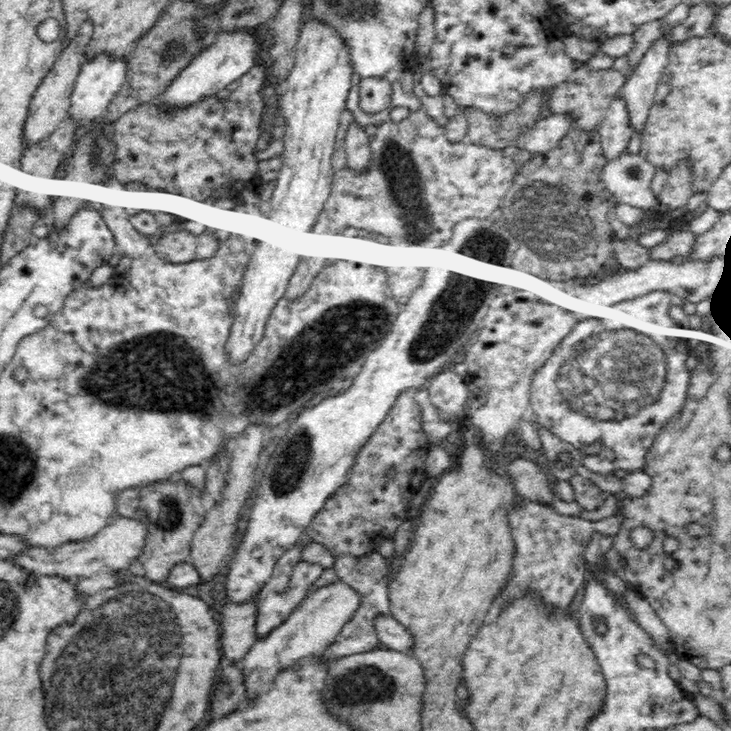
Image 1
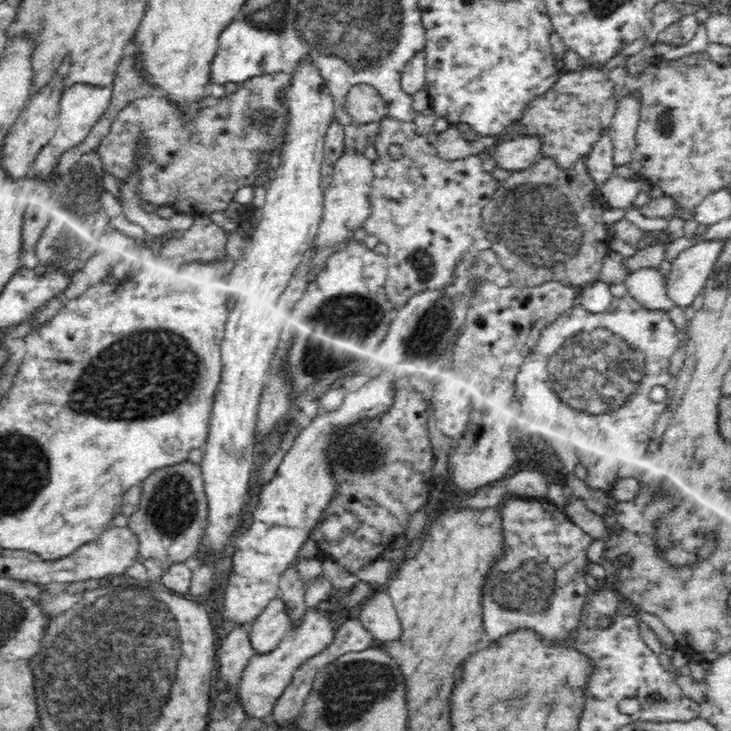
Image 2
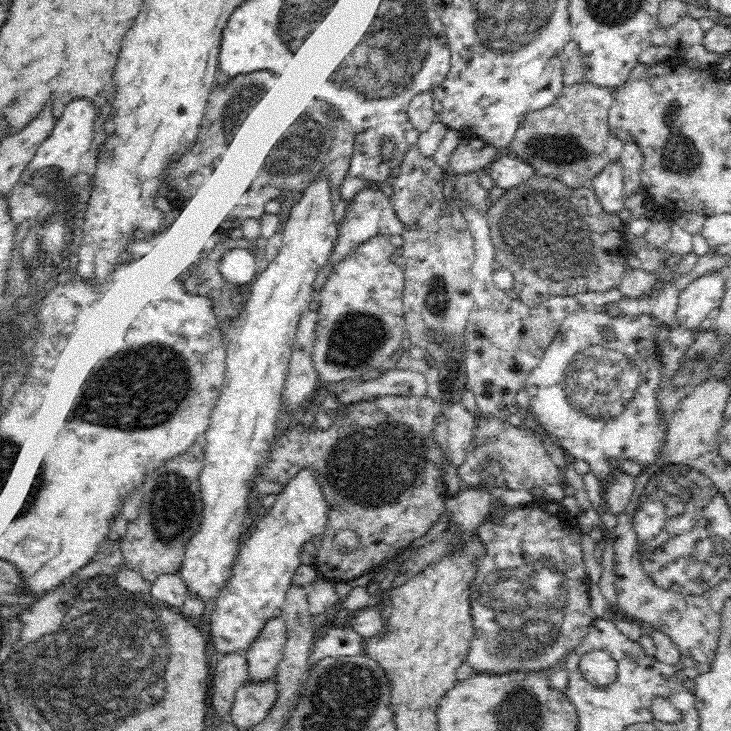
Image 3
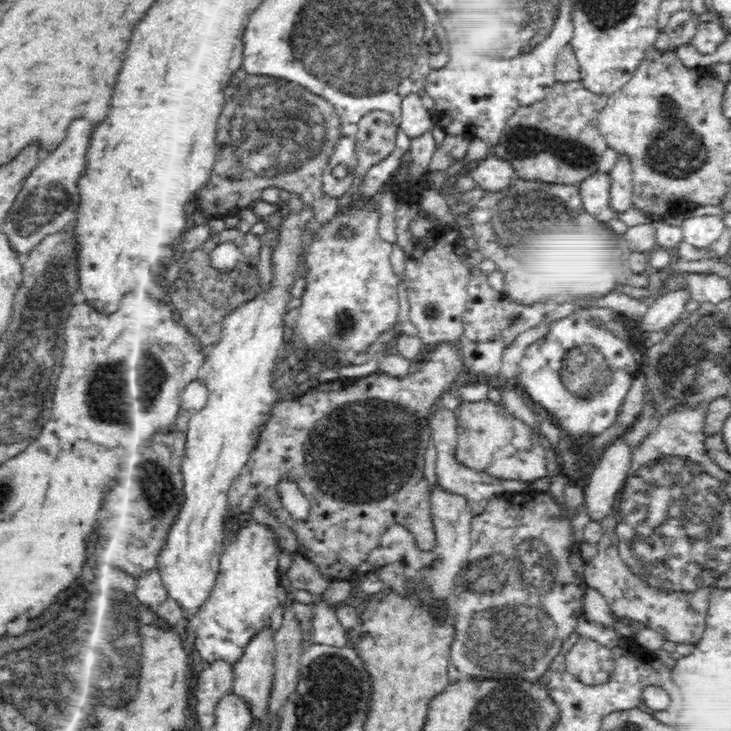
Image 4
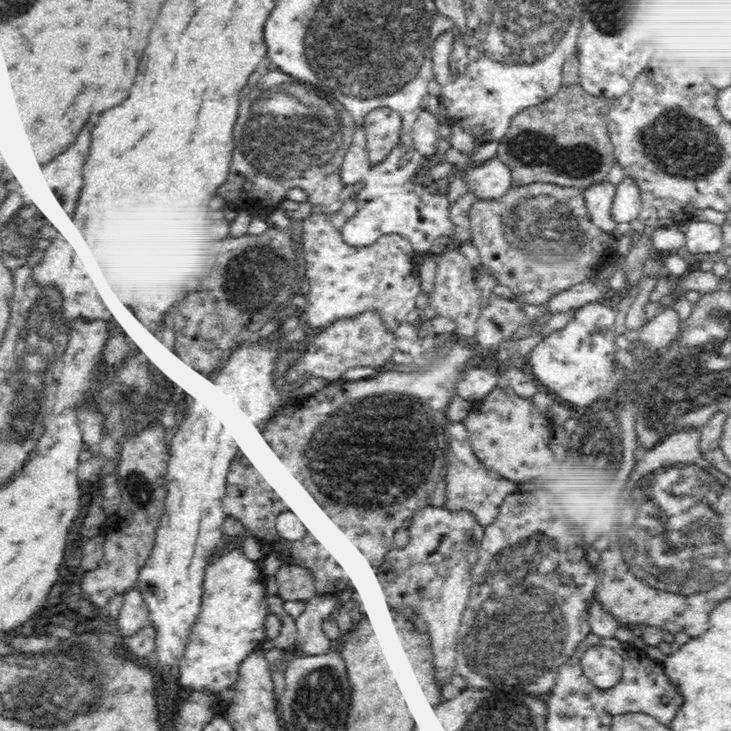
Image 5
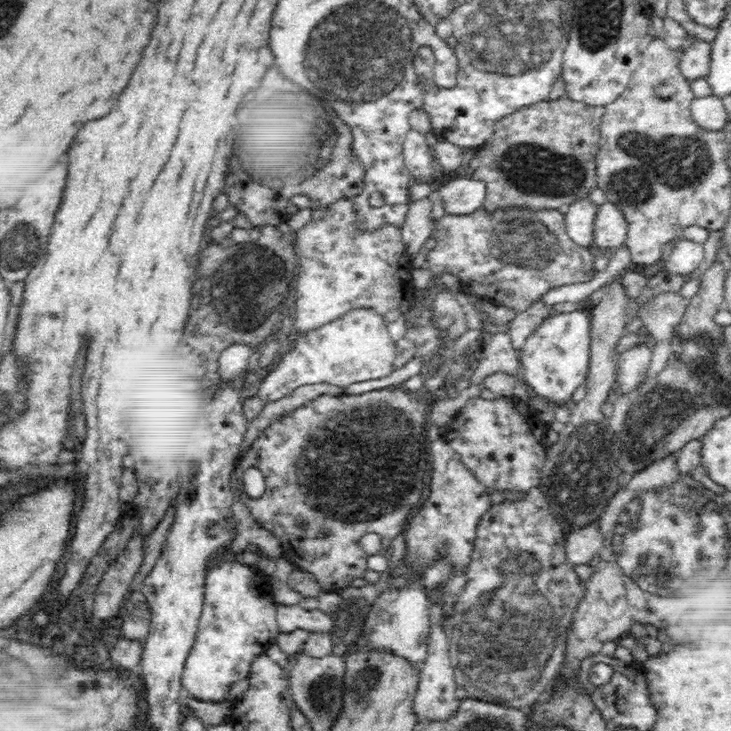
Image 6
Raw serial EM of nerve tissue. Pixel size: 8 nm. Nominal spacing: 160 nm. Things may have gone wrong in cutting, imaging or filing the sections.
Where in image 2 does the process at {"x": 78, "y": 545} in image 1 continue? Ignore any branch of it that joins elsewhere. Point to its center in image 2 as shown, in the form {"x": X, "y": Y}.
{"x": 116, "y": 551}

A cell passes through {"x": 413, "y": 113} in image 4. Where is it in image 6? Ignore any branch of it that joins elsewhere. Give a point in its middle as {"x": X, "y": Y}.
{"x": 418, "y": 157}

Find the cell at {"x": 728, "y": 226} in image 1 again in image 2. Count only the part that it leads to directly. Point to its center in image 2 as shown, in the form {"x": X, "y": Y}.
{"x": 691, "y": 271}

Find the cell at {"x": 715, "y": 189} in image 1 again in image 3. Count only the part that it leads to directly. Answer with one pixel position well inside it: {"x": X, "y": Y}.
{"x": 724, "y": 228}

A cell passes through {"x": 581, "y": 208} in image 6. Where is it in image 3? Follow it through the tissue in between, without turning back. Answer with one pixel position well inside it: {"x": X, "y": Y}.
{"x": 609, "y": 186}

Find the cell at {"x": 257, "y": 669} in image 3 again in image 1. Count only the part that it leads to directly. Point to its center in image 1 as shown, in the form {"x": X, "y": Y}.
{"x": 274, "y": 608}

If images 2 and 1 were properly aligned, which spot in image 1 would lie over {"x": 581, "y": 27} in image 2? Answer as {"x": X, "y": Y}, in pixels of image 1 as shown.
{"x": 589, "y": 19}

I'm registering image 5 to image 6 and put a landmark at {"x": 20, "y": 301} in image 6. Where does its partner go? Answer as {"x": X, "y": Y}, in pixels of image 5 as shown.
{"x": 17, "y": 303}

